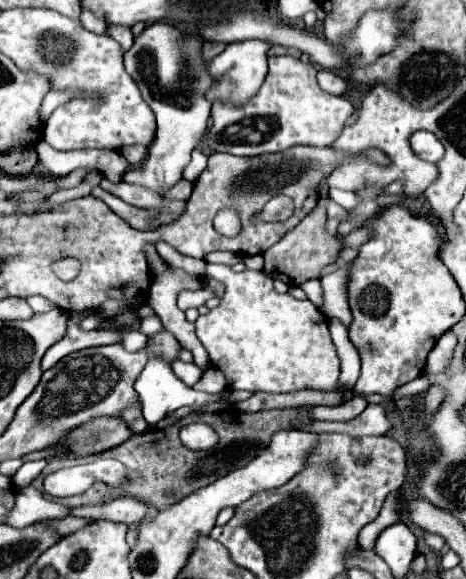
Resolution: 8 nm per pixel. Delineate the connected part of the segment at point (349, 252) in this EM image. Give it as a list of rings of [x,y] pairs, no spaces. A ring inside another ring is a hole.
[[[322,198],[316,204],[316,208],[298,226],[294,226],[290,232],[286,232],[286,236],[282,236],[282,240],[278,244],[274,244],[272,248],[268,248],[264,252],[264,268],[262,268],[262,272],[266,276],[270,276],[272,280],[280,278],[288,286],[302,286],[306,280],[330,274],[336,268],[340,268],[342,264],[348,264],[350,260],[354,260],[358,256],[358,248],[344,248],[342,250],[342,238],[338,234],[336,236],[328,234],[326,220],[328,220],[328,216],[326,216],[326,198]],[[338,254],[340,254],[340,260],[338,260]],[[336,260],[338,260],[338,264],[334,264]],[[328,264],[334,264],[334,266],[326,268]]]

